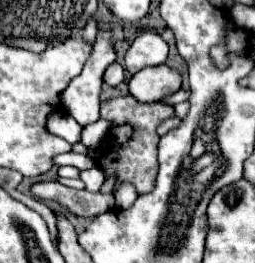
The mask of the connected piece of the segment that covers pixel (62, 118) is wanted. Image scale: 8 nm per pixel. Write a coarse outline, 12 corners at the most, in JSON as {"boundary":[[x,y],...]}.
{"boundary":[[64,111],[48,117],[54,135],[78,143],[82,127]]}

